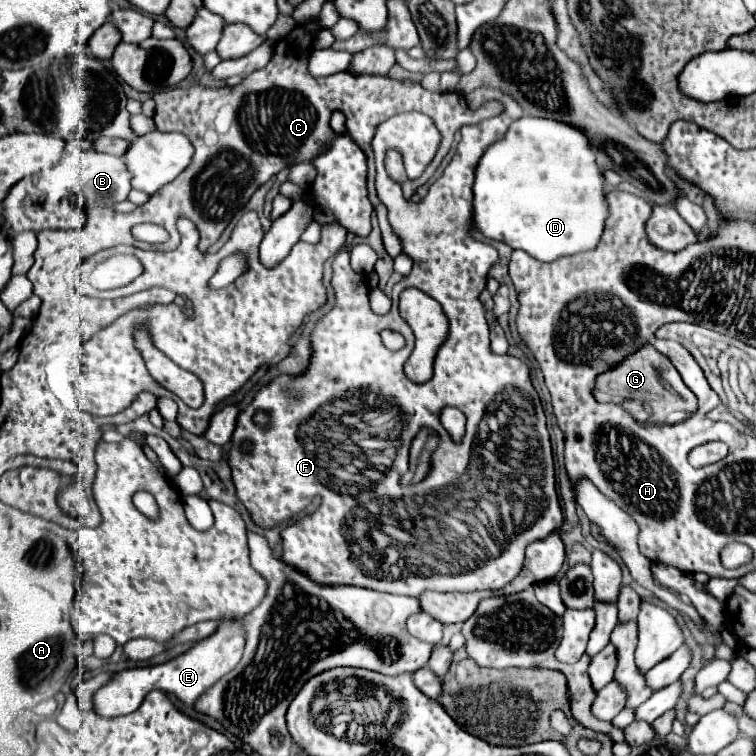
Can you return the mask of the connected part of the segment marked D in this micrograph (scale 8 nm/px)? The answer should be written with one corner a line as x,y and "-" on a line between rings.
522,116
508,128
502,140
490,144
476,166
472,192
474,226
486,238
504,242
510,248
520,248
542,262
594,248
602,236
604,220
608,216
602,170
598,168
596,156
590,152
586,138
576,128
546,118

